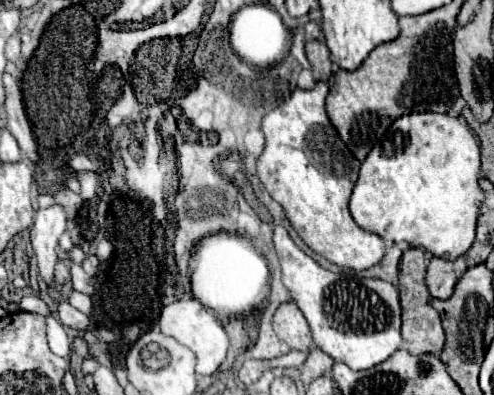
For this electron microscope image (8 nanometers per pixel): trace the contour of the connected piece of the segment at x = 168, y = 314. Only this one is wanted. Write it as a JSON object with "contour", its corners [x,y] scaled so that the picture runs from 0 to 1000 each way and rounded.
{"contour":[[[377,757],[377,762],[356,762],[356,767],[336,772],[324,797],[324,833],[332,848],[352,853],[364,873],[385,878],[397,894],[397,904],[401,904],[397,944],[401,949],[437,944],[445,919],[457,909],[462,848],[457,848],[449,818],[437,808],[437,797],[429,787],[421,787],[401,757]]]}

